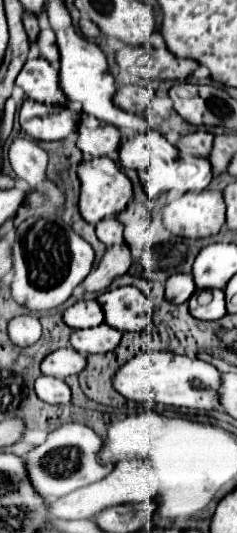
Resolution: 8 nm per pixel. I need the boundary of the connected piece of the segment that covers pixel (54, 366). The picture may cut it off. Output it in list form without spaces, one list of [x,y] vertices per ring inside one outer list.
[[[64,347],[64,349],[58,349],[50,355],[46,355],[42,359],[40,371],[44,375],[64,379],[68,375],[78,375],[84,367],[86,367],[86,359],[78,351],[74,351],[72,347]]]

